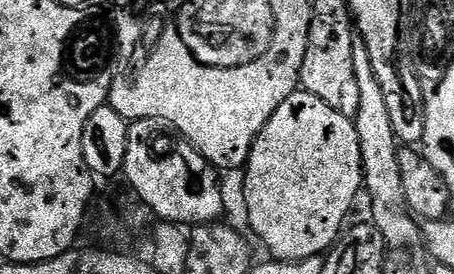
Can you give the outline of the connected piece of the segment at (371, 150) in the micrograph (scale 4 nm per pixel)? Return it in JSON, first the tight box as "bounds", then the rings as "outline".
{"bounds":[352,40,418,252],"outline":[[[361,40],[355,41],[354,51],[352,52],[352,60],[354,61],[354,79],[360,92],[360,108],[356,108],[356,116],[354,119],[354,127],[360,136],[360,156],[362,157],[362,181],[364,183],[365,193],[370,193],[370,214],[372,225],[380,233],[382,239],[386,241],[387,247],[402,252],[405,246],[414,246],[418,242],[418,226],[415,215],[411,214],[409,206],[406,204],[404,196],[404,184],[400,180],[400,166],[398,164],[398,151],[400,143],[398,137],[394,135],[392,128],[392,120],[388,117],[388,106],[384,101],[384,94],[380,92],[380,82],[376,80],[376,72],[372,72],[372,62],[368,60],[368,52],[366,46]]]}

